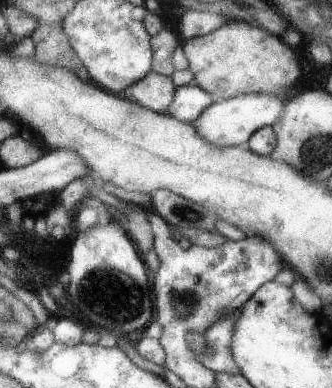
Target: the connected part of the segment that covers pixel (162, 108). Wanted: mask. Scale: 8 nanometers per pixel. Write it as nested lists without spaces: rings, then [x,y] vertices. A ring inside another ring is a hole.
[[[149,71],[135,83],[130,83],[119,95],[152,112],[165,114],[175,90],[170,77]]]

